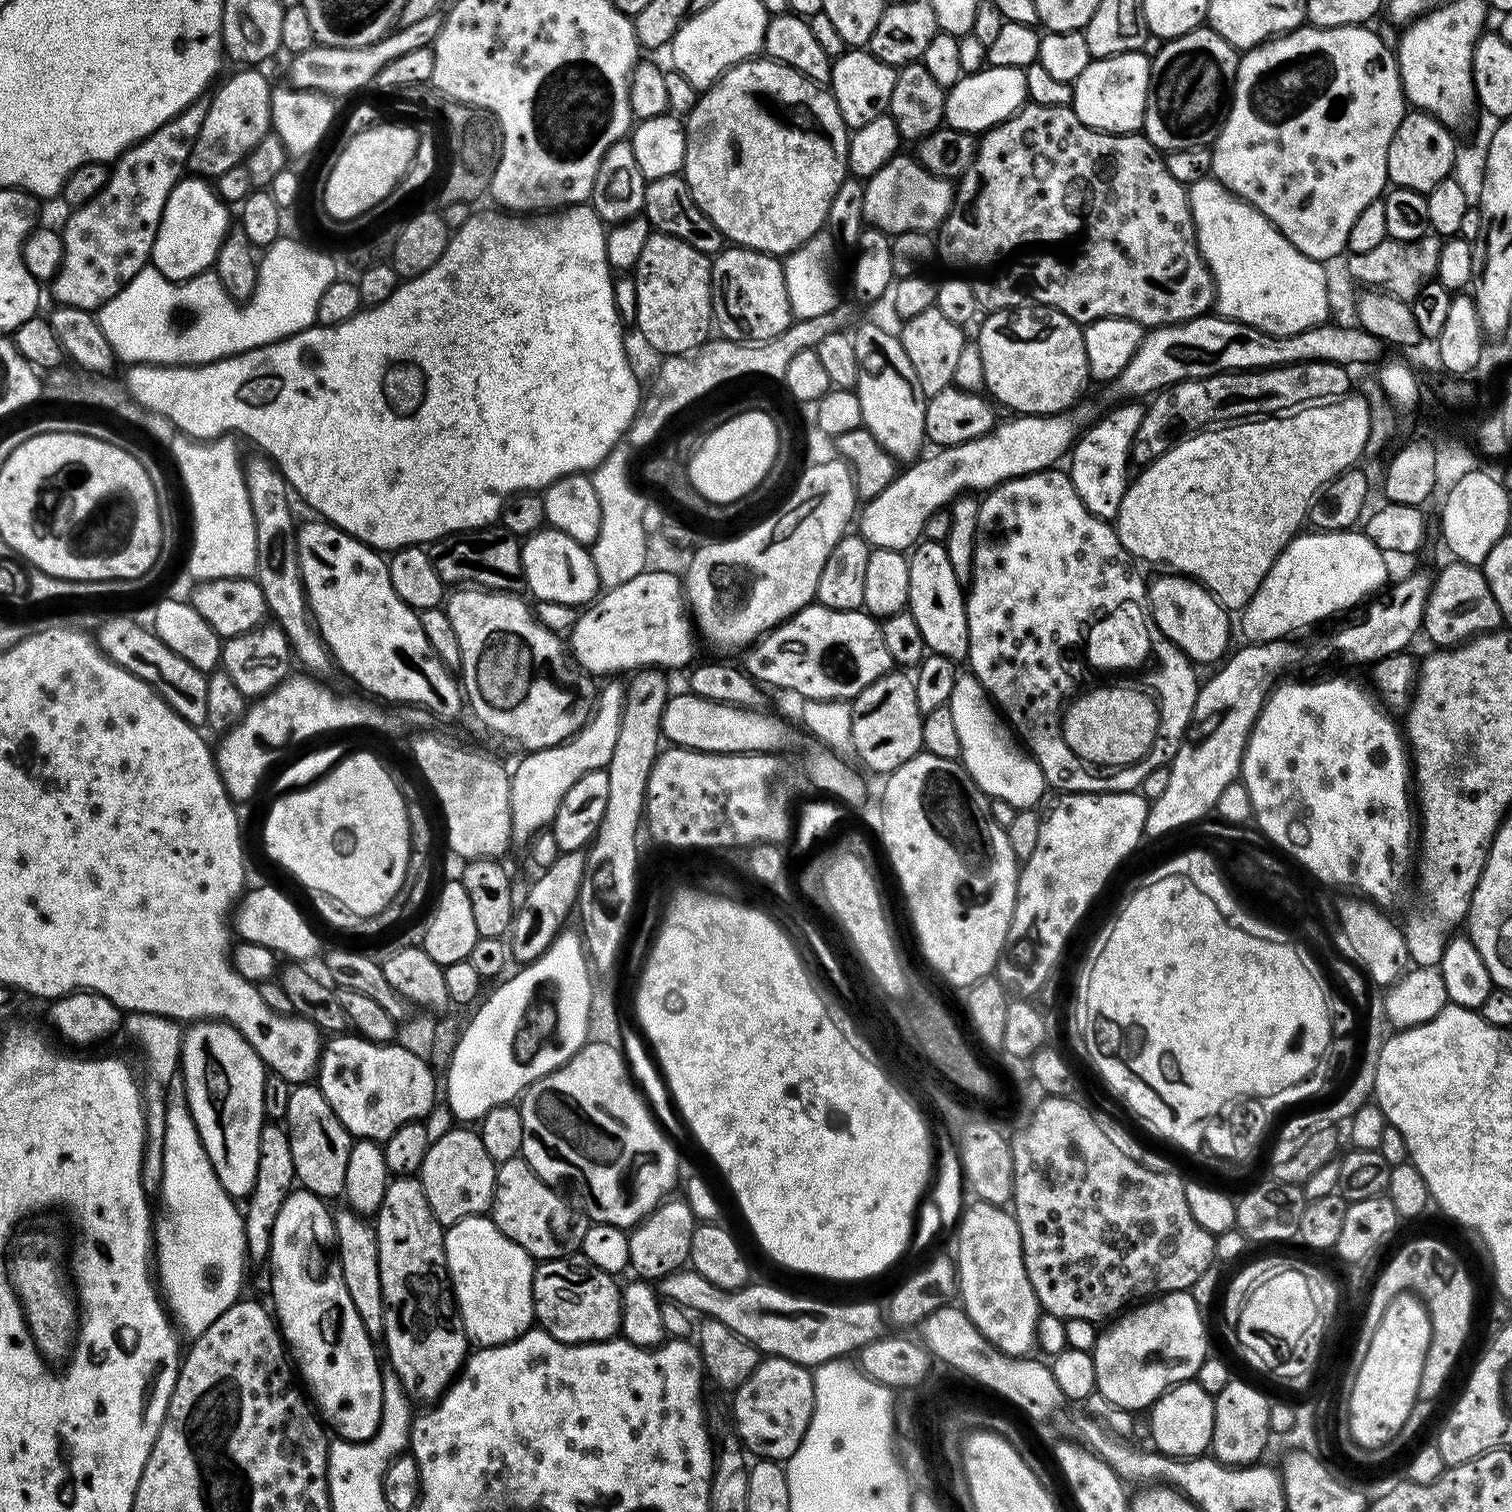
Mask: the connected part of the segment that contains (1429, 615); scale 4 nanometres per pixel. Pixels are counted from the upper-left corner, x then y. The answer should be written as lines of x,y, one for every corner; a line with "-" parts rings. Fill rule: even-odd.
1457,559
1451,563
1440,573
1435,573
1432,591
1424,608
1422,632
1440,650
1459,646
1481,632
1495,632
1502,624
1500,607
1498,602
1494,602
1494,594
1490,594
1490,582
1486,582
1483,567
1463,564

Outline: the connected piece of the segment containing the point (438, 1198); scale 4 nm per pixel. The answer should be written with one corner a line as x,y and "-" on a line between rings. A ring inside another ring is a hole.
452,1126
442,1134
442,1138
431,1141
428,1153
422,1162
418,1179
426,1194
426,1202
434,1214
434,1218
442,1226
451,1226
467,1216
479,1216
487,1213
492,1207
492,1195
496,1189
497,1163
486,1154
486,1146
482,1146
479,1131
472,1132
468,1126

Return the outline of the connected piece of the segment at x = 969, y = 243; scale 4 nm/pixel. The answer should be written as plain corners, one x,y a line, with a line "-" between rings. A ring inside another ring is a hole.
1025,103
1020,111
1015,112
1009,120
1004,120
1000,124
995,124
987,132
979,137
976,146
976,157
972,159
972,165
958,177
958,183
954,188
954,199
952,209
948,211
948,217
938,229
938,256
941,256
952,268
957,268
957,273
963,274
970,281
976,303
981,309
988,312
1001,312
1004,308
1019,308
1024,305
1039,306
1042,308
1053,308
1062,314
1066,314
1075,324
1087,326
1093,324
1095,320
1100,320
1103,316
1113,316
1114,318
1126,318
1138,322
1145,329
1164,328
1168,324
1185,324
1188,320
1193,320
1199,316
1207,316
1213,311
1216,302
1216,283
1212,280
1212,271
1208,269
1208,264
1204,260
1204,255
1200,253
1200,248
1196,244
1196,227
1192,221
1192,211
1188,201
1188,188
1170,174
1166,166
1164,156
1160,149
1155,148
1143,134
1117,134
1114,132
1099,132
1096,128
1086,126
1078,118
1078,114
1071,106
1042,106
1041,104

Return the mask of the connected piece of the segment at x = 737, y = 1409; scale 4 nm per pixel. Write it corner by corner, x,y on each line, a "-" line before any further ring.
768,1356
759,1361
749,1377
735,1389
734,1395
736,1397
732,1400
732,1416
736,1419
736,1432
741,1440
739,1443
751,1455
753,1452
753,1457
787,1462
798,1450
800,1443
804,1441
804,1435
816,1409
816,1382
813,1373
805,1365
790,1362
790,1358

